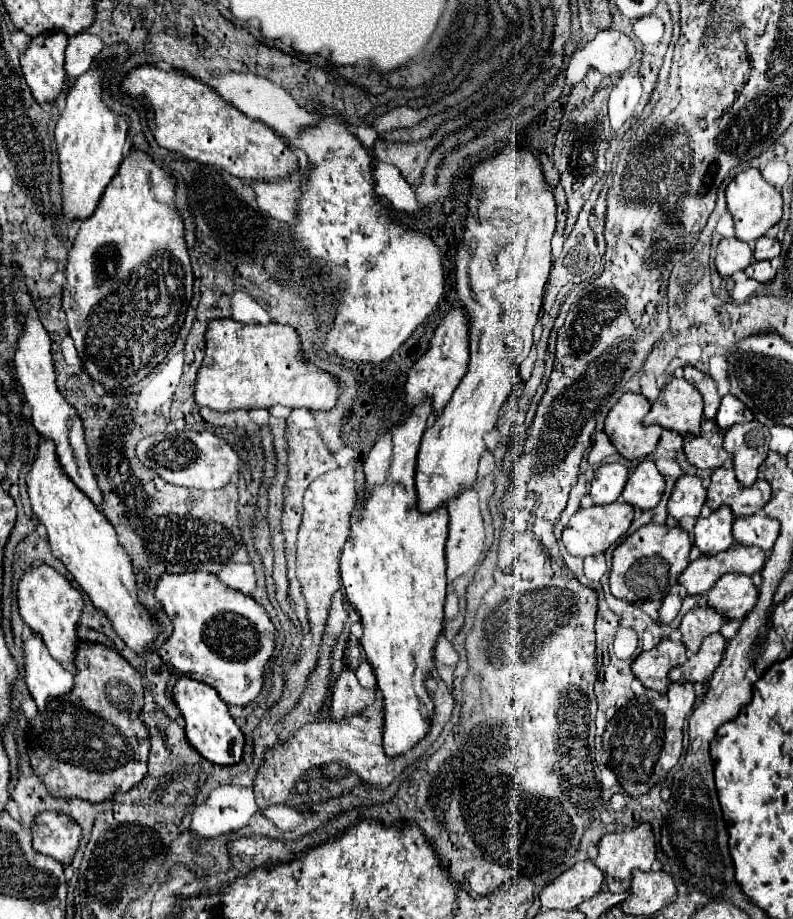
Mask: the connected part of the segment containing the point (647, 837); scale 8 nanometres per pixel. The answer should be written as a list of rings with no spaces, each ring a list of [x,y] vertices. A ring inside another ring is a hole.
[[[648,822],[632,828],[630,832],[612,832],[612,834],[604,834],[600,844],[598,844],[598,858],[594,860],[594,864],[602,870],[604,874],[604,884],[606,890],[610,892],[626,892],[630,888],[630,880],[632,880],[632,870],[650,870],[652,862],[656,860],[656,842],[654,842],[654,834]]]

